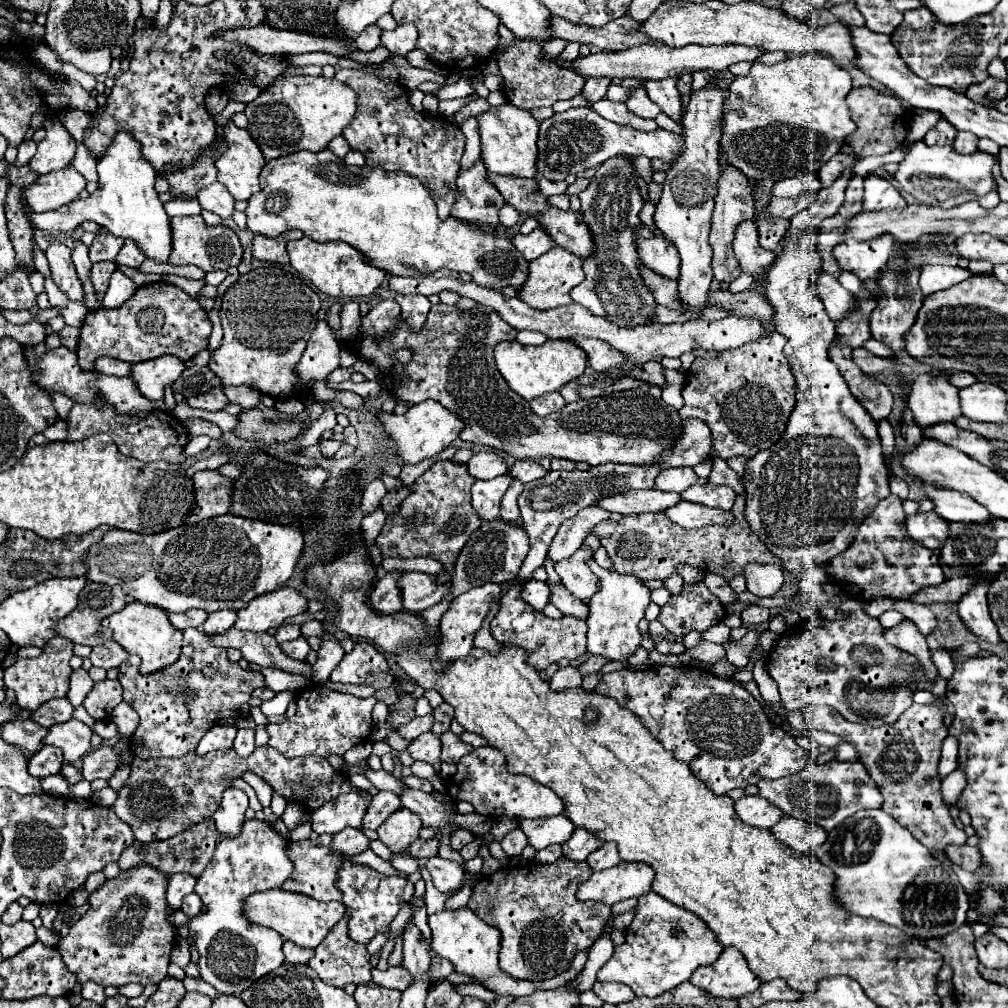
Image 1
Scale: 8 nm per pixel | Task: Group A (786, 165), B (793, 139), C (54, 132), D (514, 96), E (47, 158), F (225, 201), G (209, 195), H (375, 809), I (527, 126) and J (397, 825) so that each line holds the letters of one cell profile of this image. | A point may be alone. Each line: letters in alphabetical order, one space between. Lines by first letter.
A B
C E
D
F G
H
I
J

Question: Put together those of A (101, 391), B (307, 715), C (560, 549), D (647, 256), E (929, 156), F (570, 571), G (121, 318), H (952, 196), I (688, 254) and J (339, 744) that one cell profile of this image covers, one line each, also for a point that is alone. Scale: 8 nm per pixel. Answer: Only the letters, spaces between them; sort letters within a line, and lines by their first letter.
A
B J
C
D
E H
F
G
I

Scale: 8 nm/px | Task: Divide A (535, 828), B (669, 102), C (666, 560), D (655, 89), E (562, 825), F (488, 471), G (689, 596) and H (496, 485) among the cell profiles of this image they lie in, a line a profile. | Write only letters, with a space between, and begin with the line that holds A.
A E
B D
C
F
G
H

